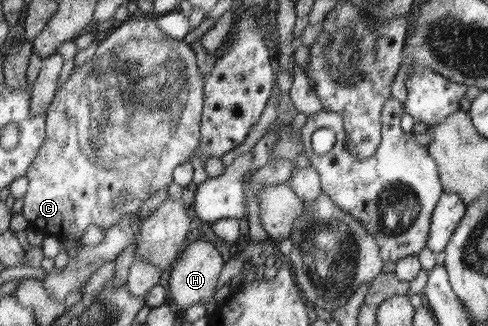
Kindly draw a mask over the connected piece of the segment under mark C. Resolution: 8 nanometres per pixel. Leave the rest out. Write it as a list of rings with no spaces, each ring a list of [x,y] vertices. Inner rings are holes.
[[[129,17],[117,24],[116,30],[100,42],[94,56],[76,70],[73,69],[66,82],[55,92],[46,111],[45,141],[25,176],[28,179],[28,190],[24,195],[22,216],[26,217],[33,229],[45,236],[56,237],[61,241],[74,241],[80,247],[83,246],[81,238],[90,225],[98,225],[104,231],[126,216],[139,216],[142,202],[156,192],[163,193],[164,190],[174,189],[174,181],[178,181],[174,173],[182,169],[182,164],[194,161],[201,136],[201,115],[204,113],[204,77],[206,73],[202,73],[202,65],[198,65],[198,49],[194,49],[193,43],[187,44],[170,37],[162,31],[155,19]],[[120,197],[122,202],[116,204],[116,199]]]

